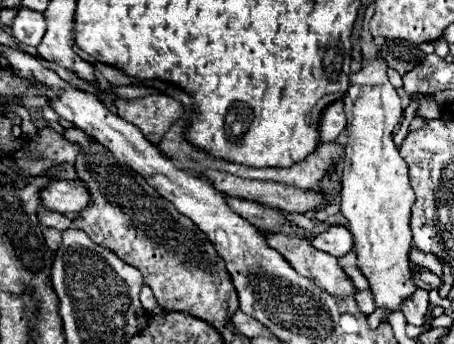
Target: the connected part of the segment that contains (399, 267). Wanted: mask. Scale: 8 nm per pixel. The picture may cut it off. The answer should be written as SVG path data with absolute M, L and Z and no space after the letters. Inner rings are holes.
M380 57L364 63L362 69L350 77L350 87L342 99L348 117L348 143L340 205L354 237L358 267L370 281L376 307L398 309L416 289L410 279L412 271L408 261L408 251L412 247L410 207L414 203L414 191L408 183L408 165L392 141L392 131L400 123L404 109L398 91L386 77L386 69L388 65Z

